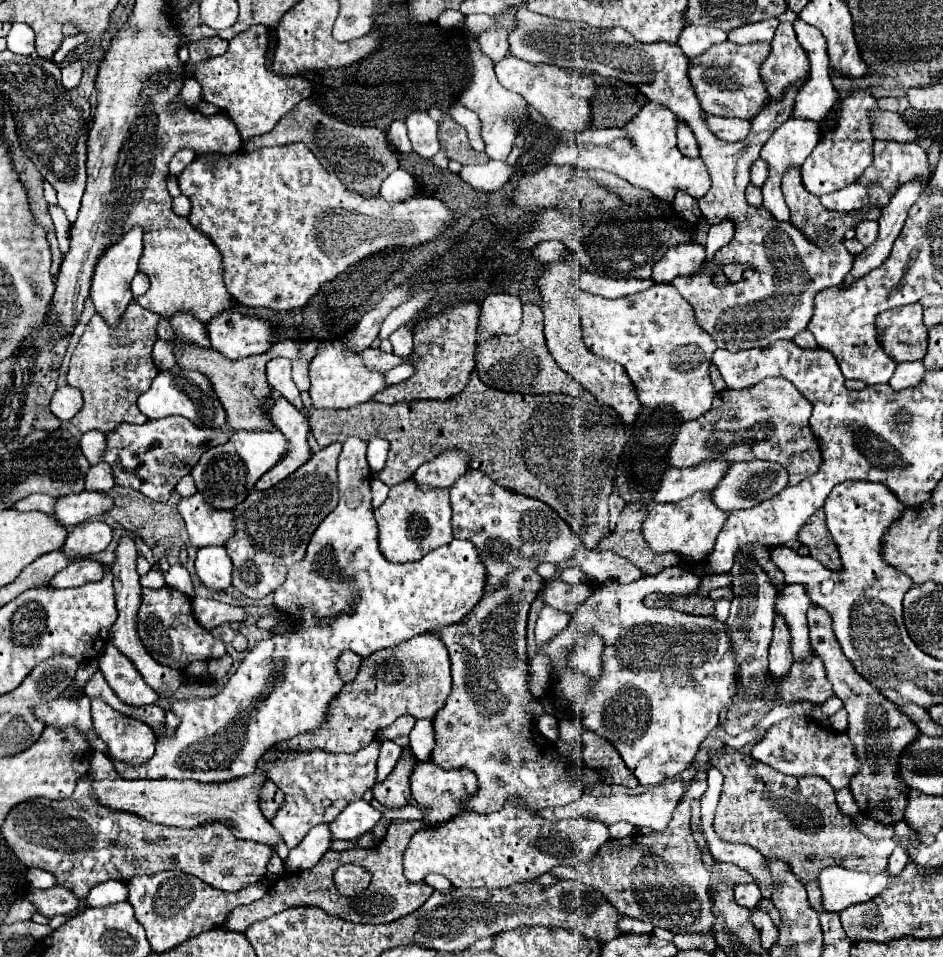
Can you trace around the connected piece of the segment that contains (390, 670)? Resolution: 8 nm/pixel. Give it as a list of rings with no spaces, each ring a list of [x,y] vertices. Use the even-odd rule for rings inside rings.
[[[421,634],[421,636],[415,636],[415,638],[399,644],[397,648],[379,650],[379,652],[371,654],[369,658],[365,658],[355,682],[345,684],[341,694],[333,698],[331,712],[329,712],[323,728],[319,728],[319,732],[301,734],[301,736],[295,736],[291,740],[285,740],[283,744],[279,744],[279,748],[283,748],[283,750],[315,750],[315,748],[321,748],[325,752],[353,754],[353,752],[365,748],[375,738],[375,734],[379,730],[387,728],[391,722],[395,722],[403,714],[433,720],[435,714],[447,702],[449,694],[451,694],[451,660],[449,660],[447,648],[439,636]]]

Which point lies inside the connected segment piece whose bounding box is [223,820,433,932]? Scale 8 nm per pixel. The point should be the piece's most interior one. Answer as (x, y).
(391, 896)

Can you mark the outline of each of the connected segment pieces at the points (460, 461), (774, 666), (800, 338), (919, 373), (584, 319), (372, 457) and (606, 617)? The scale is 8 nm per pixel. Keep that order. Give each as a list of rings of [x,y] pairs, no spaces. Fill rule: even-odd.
[[[445,450],[433,462],[423,464],[415,474],[413,480],[419,488],[451,488],[459,476],[467,472],[469,456],[459,450]]]
[[[775,614],[775,628],[773,628],[773,640],[769,646],[769,670],[773,676],[783,676],[791,668],[791,636],[787,630],[787,622],[783,616]]]
[[[803,330],[803,332],[799,332],[797,336],[795,336],[795,340],[793,340],[797,346],[801,346],[801,348],[809,348],[809,350],[813,350],[813,348],[817,348],[817,342],[815,342],[815,338],[811,336],[811,332],[809,330]]]
[[[901,362],[901,364],[897,364],[897,370],[895,370],[893,378],[889,380],[889,386],[895,390],[903,390],[907,386],[921,384],[923,376],[925,376],[923,362]]]
[[[653,284],[645,292],[623,296],[617,300],[593,296],[589,292],[579,290],[576,304],[579,306],[579,319],[586,347],[600,358],[615,360],[621,366],[625,366],[641,406],[653,408],[653,410],[661,406],[669,406],[685,420],[697,418],[711,408],[715,390],[709,378],[709,366],[717,346],[715,346],[715,340],[711,340],[711,336],[703,332],[701,326],[693,320],[691,304],[671,284]]]
[[[373,438],[369,442],[369,450],[367,450],[367,460],[369,460],[369,466],[371,466],[371,472],[377,474],[385,468],[385,458],[387,458],[387,452],[389,452],[389,446],[385,440],[381,438]]]
[[[679,565],[666,568],[656,575],[640,578],[623,586],[595,588],[585,604],[579,606],[575,616],[563,632],[541,648],[553,660],[553,682],[549,692],[563,698],[571,708],[575,706],[585,728],[605,736],[621,754],[627,768],[635,774],[639,784],[659,784],[661,778],[671,778],[691,766],[701,742],[719,722],[719,710],[729,708],[737,700],[735,690],[735,658],[725,624],[713,616],[691,616],[675,610],[649,610],[643,598],[651,593],[687,595],[698,589],[701,578]],[[595,628],[605,642],[603,650],[603,676],[595,690],[585,686],[585,676],[575,674],[567,666],[567,648],[573,646],[579,632]]]

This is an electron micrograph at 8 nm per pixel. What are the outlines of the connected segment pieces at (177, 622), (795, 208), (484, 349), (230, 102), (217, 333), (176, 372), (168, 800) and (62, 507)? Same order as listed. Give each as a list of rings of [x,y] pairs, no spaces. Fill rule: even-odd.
[[[159,588],[159,590],[143,590],[141,608],[139,608],[139,636],[143,638],[143,644],[147,652],[163,666],[185,670],[191,662],[197,660],[209,660],[209,656],[223,656],[225,644],[223,640],[217,640],[211,636],[209,630],[205,630],[191,612],[191,600],[183,592],[175,588]]]
[[[789,172],[785,178],[783,178],[783,194],[785,194],[785,202],[789,206],[789,212],[791,212],[791,224],[795,224],[803,234],[807,234],[807,240],[813,240],[813,244],[819,244],[821,248],[825,248],[827,244],[839,244],[843,242],[845,238],[845,232],[849,228],[855,228],[859,222],[863,220],[877,220],[881,216],[881,210],[875,208],[875,206],[865,206],[865,210],[859,210],[859,212],[849,212],[849,214],[839,214],[839,212],[831,212],[831,210],[825,210],[819,202],[817,196],[809,194],[805,188],[803,188],[803,182],[801,182],[801,172]]]
[[[523,306],[523,326],[513,336],[497,336],[477,346],[475,350],[475,370],[483,384],[503,390],[503,392],[521,392],[521,394],[549,394],[549,392],[565,392],[575,398],[585,398],[593,402],[595,398],[563,372],[545,346],[543,336],[543,312],[539,306]]]
[[[251,26],[249,30],[237,34],[231,42],[229,42],[229,50],[223,56],[215,56],[209,60],[203,60],[199,64],[195,64],[193,68],[193,78],[201,84],[201,98],[209,104],[215,104],[219,108],[223,108],[231,120],[235,122],[239,134],[243,140],[249,140],[253,136],[261,136],[271,132],[277,122],[293,108],[297,106],[301,100],[305,100],[307,96],[311,96],[313,92],[313,84],[307,78],[287,78],[287,76],[277,76],[271,74],[265,66],[265,56],[267,56],[267,48],[269,48],[269,32],[265,26]]]
[[[237,310],[215,314],[207,322],[207,332],[213,350],[221,352],[229,360],[267,352],[275,342],[273,328],[267,320],[245,316]]]
[[[173,368],[173,370],[167,370],[167,372],[159,372],[153,378],[151,388],[145,394],[139,396],[139,410],[149,420],[179,414],[179,416],[189,418],[193,424],[207,426],[207,428],[219,428],[219,426],[225,424],[225,408],[223,408],[223,404],[215,396],[215,390],[211,388],[211,382],[207,382],[207,378],[197,370]]]
[[[95,752],[91,758],[91,780],[95,800],[117,812],[131,812],[149,822],[177,828],[197,828],[205,822],[221,822],[227,824],[227,828],[231,828],[231,832],[243,840],[253,840],[271,848],[283,842],[279,832],[271,826],[269,820],[265,820],[259,810],[257,796],[261,784],[265,782],[261,770],[223,784],[201,784],[195,780],[125,780],[117,774],[113,762],[103,752]]]
[[[81,492],[59,498],[55,506],[55,518],[63,526],[77,526],[91,516],[101,516],[113,508],[113,498],[103,492]]]

